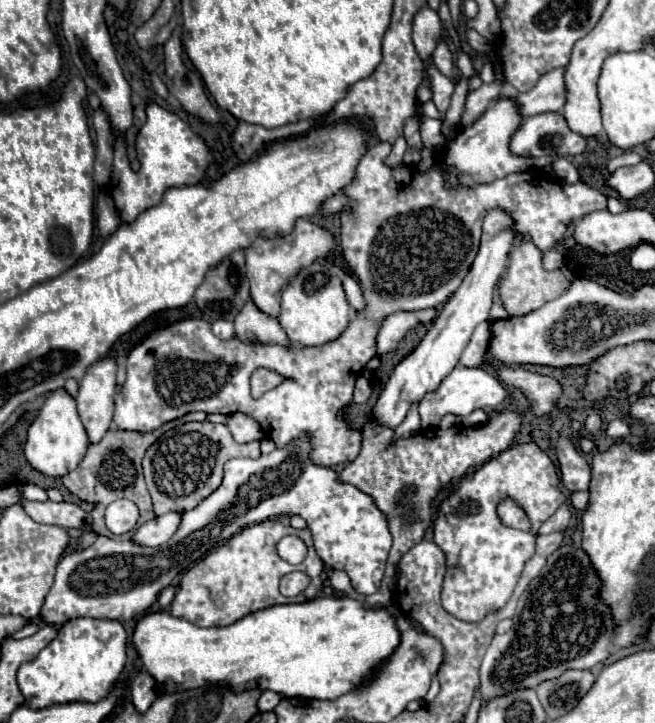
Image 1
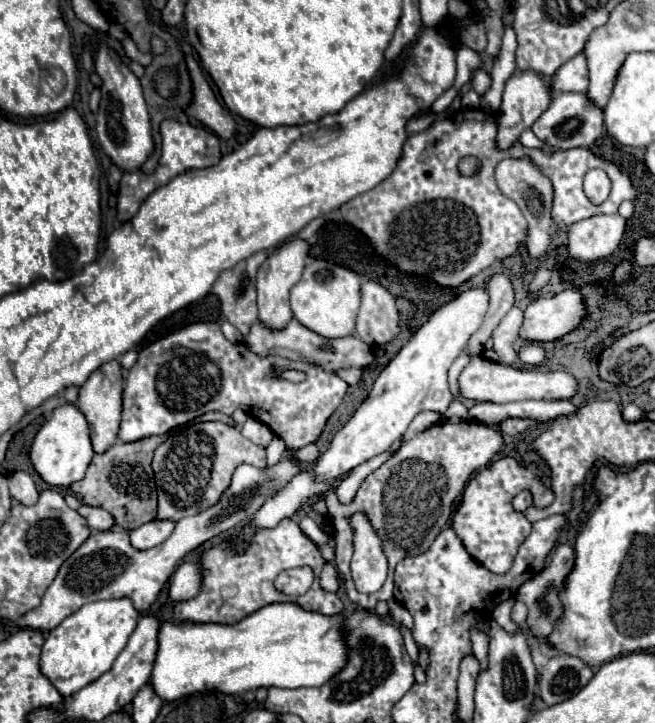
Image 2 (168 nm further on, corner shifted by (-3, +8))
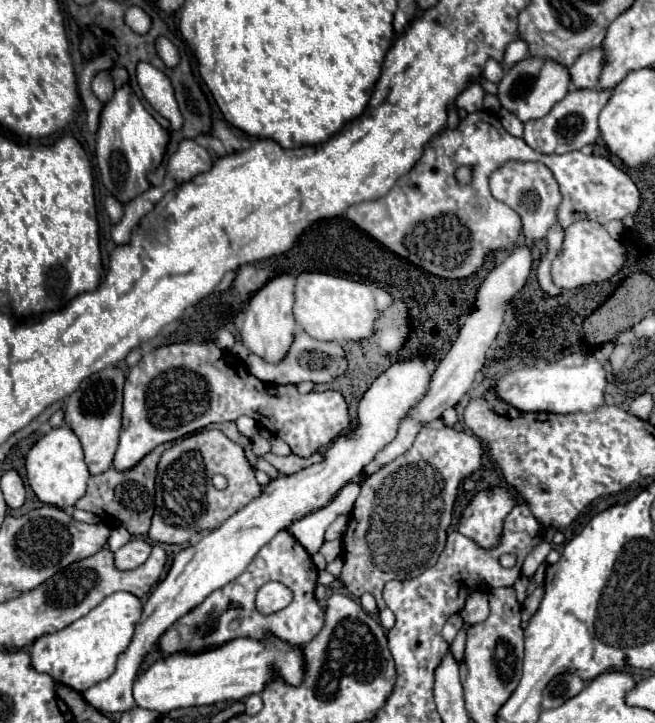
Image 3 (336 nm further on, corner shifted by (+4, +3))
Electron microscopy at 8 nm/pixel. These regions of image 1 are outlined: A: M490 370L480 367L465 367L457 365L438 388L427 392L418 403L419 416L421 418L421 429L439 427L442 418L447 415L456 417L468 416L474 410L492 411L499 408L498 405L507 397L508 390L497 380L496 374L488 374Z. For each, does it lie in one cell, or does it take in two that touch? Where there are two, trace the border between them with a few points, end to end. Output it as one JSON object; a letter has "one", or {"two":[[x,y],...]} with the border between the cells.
{"A":"one"}

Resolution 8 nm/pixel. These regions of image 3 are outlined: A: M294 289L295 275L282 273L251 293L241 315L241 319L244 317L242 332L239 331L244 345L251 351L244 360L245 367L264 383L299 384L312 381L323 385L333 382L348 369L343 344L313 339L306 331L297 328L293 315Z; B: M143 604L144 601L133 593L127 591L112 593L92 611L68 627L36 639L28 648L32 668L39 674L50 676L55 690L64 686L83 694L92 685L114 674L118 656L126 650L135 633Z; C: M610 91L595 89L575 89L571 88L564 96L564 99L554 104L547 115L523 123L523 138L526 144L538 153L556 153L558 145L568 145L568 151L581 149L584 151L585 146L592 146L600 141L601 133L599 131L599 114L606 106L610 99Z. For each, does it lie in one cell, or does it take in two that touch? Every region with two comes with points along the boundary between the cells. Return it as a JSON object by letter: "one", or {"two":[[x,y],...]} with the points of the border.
{"A":{"two":[[296,327],[285,354],[275,363],[270,363],[254,352],[250,352]]},"B":"one","C":"one"}

